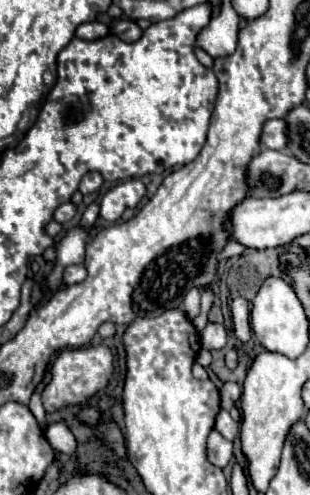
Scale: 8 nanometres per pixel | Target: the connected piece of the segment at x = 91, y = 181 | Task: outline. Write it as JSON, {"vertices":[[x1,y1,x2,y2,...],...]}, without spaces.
{"vertices":[[87,172,87,174,81,178,79,192,81,192,81,194,91,194,91,192,95,192,101,184,103,184,103,176,101,176,99,172]]}

